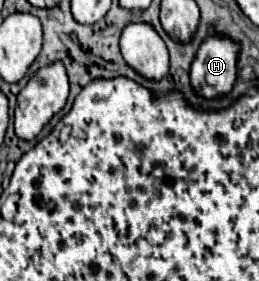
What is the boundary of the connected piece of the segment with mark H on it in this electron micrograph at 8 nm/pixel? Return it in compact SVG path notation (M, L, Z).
M207 36L191 64L191 86L205 98L227 94L237 78L237 44L227 36Z

